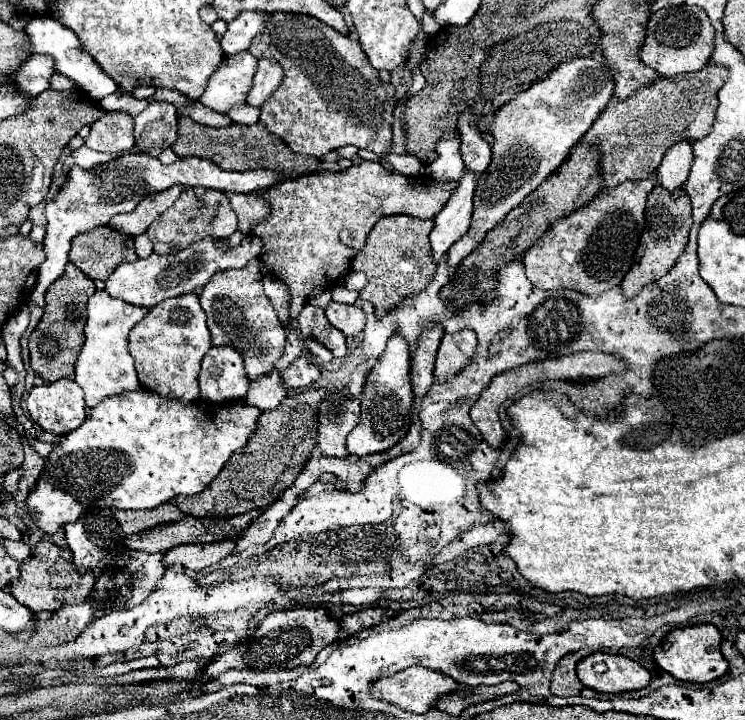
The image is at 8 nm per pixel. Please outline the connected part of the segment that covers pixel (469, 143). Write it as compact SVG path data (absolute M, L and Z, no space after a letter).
M469 112L459 114L459 134L461 134L461 160L465 170L481 174L491 162L491 146L481 138L481 132L473 124Z

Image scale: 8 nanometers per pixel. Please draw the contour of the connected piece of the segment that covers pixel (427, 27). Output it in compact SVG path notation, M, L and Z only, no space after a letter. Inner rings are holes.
M425 12L422 16L422 23L421 23L422 29L428 34L428 35L434 35L439 30L441 30L441 26L437 24L432 14Z

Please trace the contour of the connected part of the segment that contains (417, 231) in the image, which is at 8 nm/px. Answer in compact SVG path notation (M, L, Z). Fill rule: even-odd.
M385 216L381 218L367 236L365 246L351 262L353 270L367 274L367 286L361 290L361 298L369 300L377 316L383 316L387 310L397 306L407 294L419 292L435 274L437 266L431 264L431 246L429 234L433 230L433 220L421 220L413 216Z

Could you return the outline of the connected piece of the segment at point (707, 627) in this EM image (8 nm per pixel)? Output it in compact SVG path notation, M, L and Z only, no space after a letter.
M695 624L687 628L671 630L657 646L655 646L655 662L659 668L675 676L677 680L687 682L711 682L727 672L727 660L721 654L721 634L713 624Z

